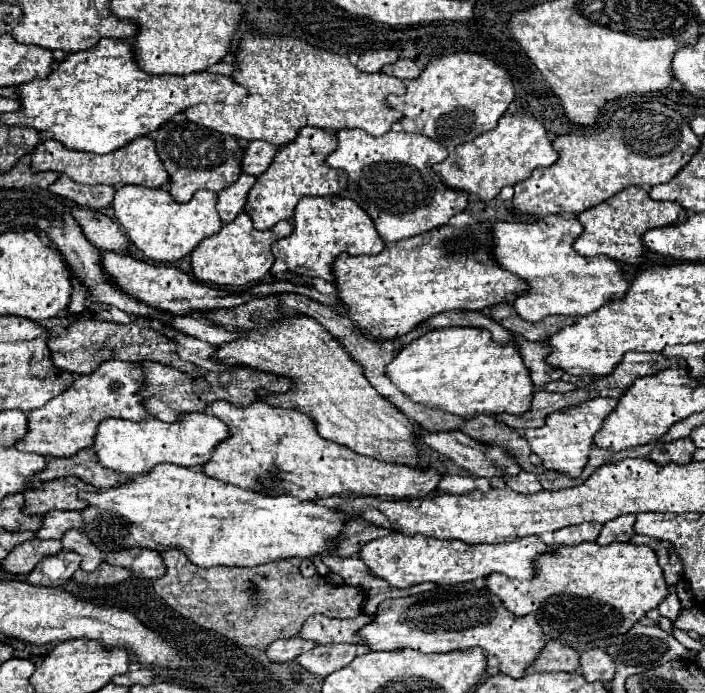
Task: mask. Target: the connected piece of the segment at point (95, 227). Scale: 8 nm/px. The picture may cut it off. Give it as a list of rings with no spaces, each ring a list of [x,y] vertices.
[[[72,209],[72,215],[74,219],[78,219],[84,235],[90,237],[96,247],[100,247],[102,251],[128,253],[130,249],[128,237],[124,235],[116,221],[92,209]]]

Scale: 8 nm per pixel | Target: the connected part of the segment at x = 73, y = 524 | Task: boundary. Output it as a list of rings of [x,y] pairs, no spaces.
[[[50,511],[44,515],[42,527],[36,533],[38,539],[62,539],[62,535],[70,529],[82,529],[82,513],[80,511]]]

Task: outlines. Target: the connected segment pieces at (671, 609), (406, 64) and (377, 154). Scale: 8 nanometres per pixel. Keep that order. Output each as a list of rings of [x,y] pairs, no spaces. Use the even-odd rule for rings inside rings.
[[[675,585],[669,586],[668,590],[670,594],[659,605],[658,609],[659,609],[659,613],[662,616],[667,617],[672,623],[674,623],[677,617],[679,616],[682,607],[676,594]]]
[[[398,59],[396,63],[386,65],[382,71],[384,71],[386,75],[398,77],[398,79],[416,79],[416,77],[420,75],[418,65],[416,65],[414,61],[410,61],[410,59]]]
[[[346,129],[338,131],[338,149],[326,161],[330,167],[348,173],[350,199],[372,215],[384,243],[394,245],[400,239],[446,225],[450,217],[466,209],[468,193],[446,187],[432,171],[432,165],[442,163],[446,157],[448,151],[426,135],[392,129],[380,137],[372,137],[366,131]],[[398,171],[402,171],[402,179],[392,181]]]

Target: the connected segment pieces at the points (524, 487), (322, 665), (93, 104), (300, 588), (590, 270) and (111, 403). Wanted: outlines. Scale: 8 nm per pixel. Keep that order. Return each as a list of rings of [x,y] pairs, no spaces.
[[[520,471],[516,477],[506,477],[506,485],[518,493],[537,493],[542,490],[542,486],[537,477],[528,471]]]
[[[327,644],[316,645],[312,651],[302,653],[296,661],[310,673],[326,677],[332,671],[346,667],[356,656],[357,646],[354,644]]]
[[[102,39],[92,49],[68,53],[48,77],[20,87],[22,111],[2,115],[2,123],[32,127],[40,133],[48,131],[68,149],[106,155],[160,129],[188,107],[214,101],[242,101],[244,97],[248,97],[246,89],[232,77],[208,71],[190,75],[146,73],[138,67],[134,47],[128,41]]]
[[[168,549],[168,551],[162,551],[160,555],[162,555],[164,567],[166,567],[166,573],[152,581],[156,595],[160,599],[164,599],[164,603],[168,607],[172,607],[174,611],[178,611],[182,617],[194,621],[196,625],[200,625],[204,629],[216,631],[216,633],[220,633],[220,635],[228,637],[230,641],[244,645],[244,647],[266,649],[274,639],[296,637],[300,633],[304,621],[318,611],[326,617],[338,617],[338,619],[350,619],[350,617],[356,617],[362,613],[364,595],[362,595],[362,591],[358,591],[358,587],[332,585],[332,583],[328,583],[326,577],[320,577],[320,575],[306,579],[300,575],[298,563],[294,563],[294,561],[266,563],[266,565],[258,565],[258,567],[204,569],[204,567],[194,567],[194,563],[190,563],[186,559],[186,555],[178,549]]]
[[[548,215],[536,223],[494,223],[492,227],[492,239],[494,239],[494,257],[498,259],[498,263],[506,269],[512,271],[516,275],[520,275],[522,279],[526,279],[530,283],[528,291],[522,293],[520,297],[516,297],[514,307],[518,311],[518,315],[526,321],[542,321],[548,315],[572,315],[572,317],[580,317],[580,315],[590,315],[596,309],[600,309],[602,305],[614,301],[614,299],[622,299],[630,287],[630,283],[624,279],[624,273],[620,269],[620,265],[610,259],[610,257],[582,257],[574,251],[574,241],[576,237],[582,235],[582,223],[574,217],[574,215]]]
[[[106,361],[98,371],[90,375],[76,377],[76,383],[68,387],[54,401],[46,403],[38,411],[30,413],[30,423],[26,435],[18,441],[18,451],[38,453],[44,457],[72,457],[82,449],[94,445],[98,423],[108,417],[142,421],[146,419],[146,409],[142,403],[144,389],[144,371],[138,363],[126,361]]]

